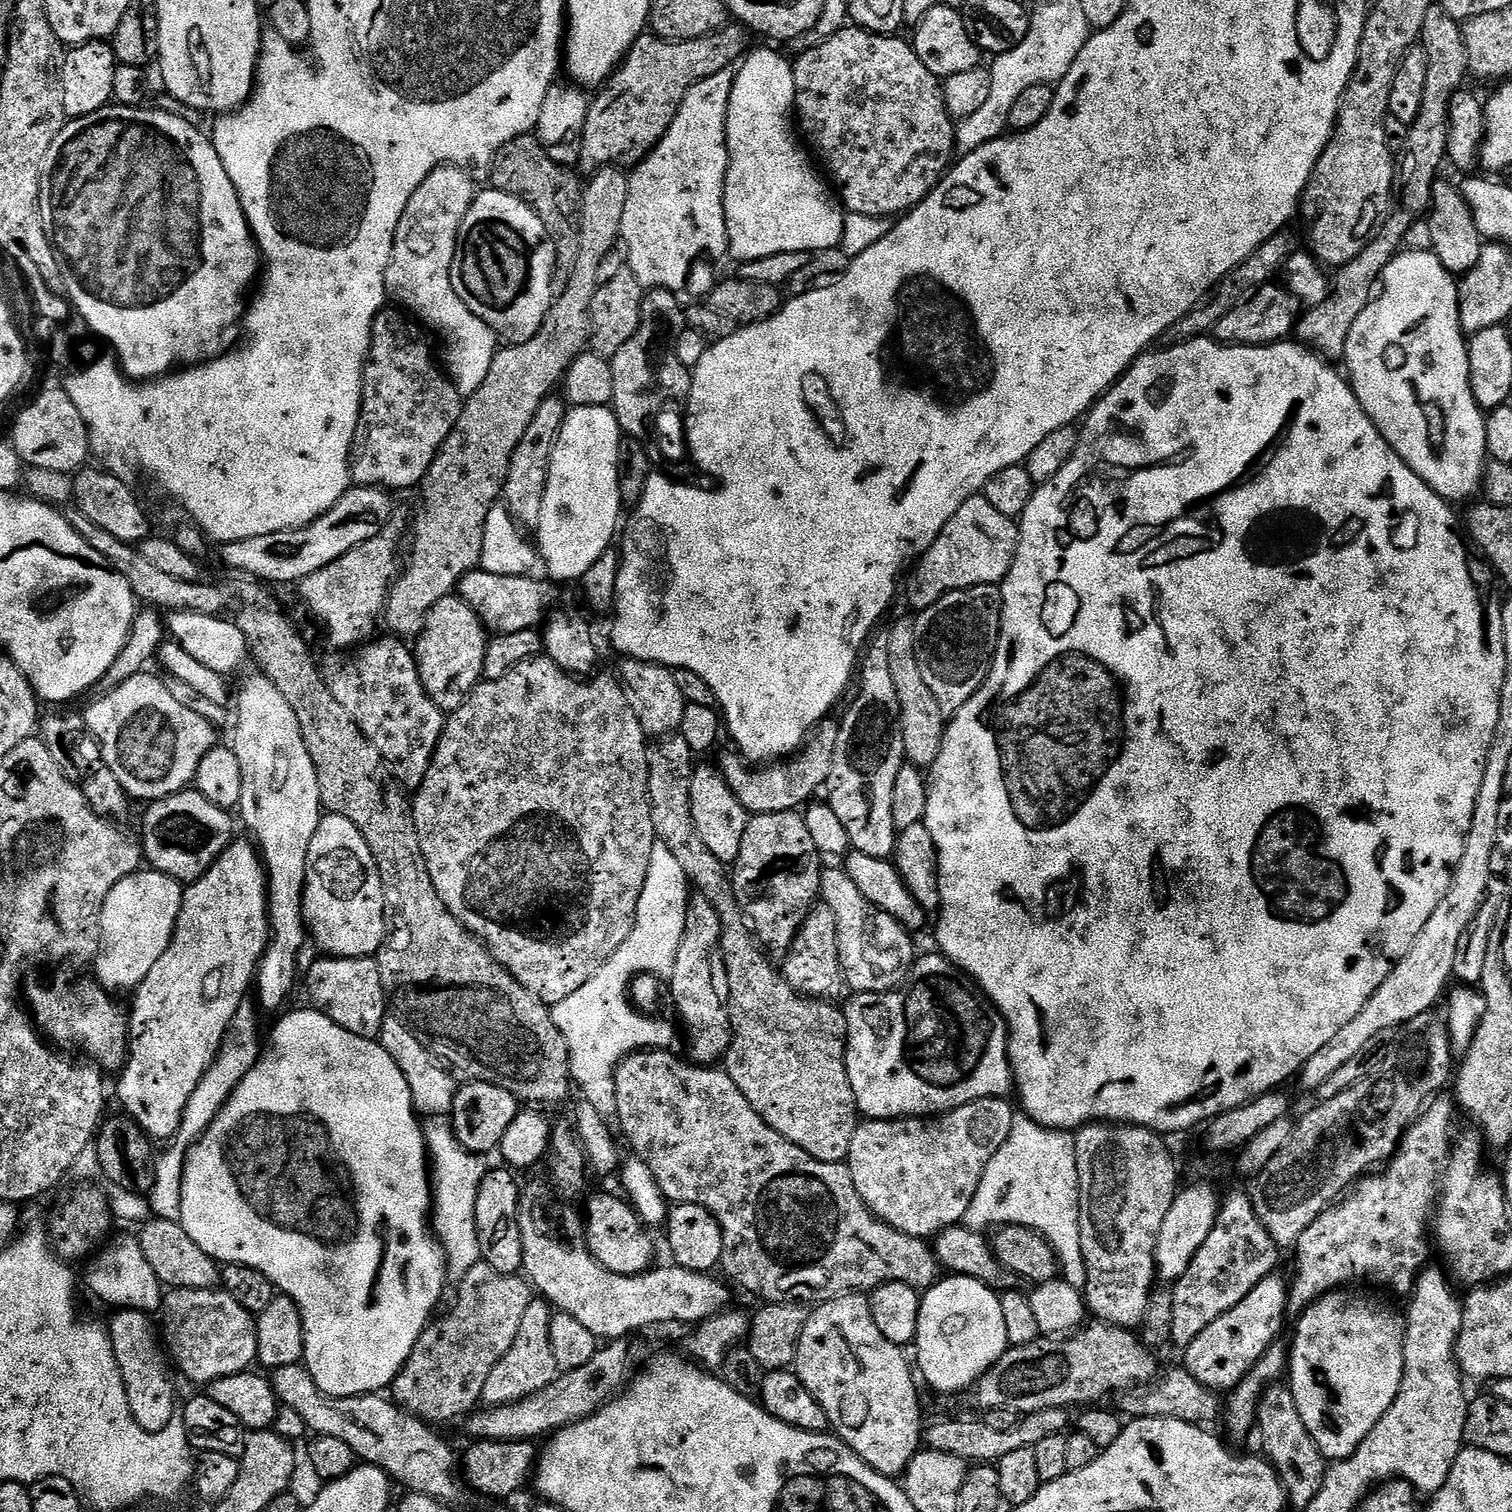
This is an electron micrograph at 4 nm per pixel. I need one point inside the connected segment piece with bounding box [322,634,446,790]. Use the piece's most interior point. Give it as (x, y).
(381, 689)

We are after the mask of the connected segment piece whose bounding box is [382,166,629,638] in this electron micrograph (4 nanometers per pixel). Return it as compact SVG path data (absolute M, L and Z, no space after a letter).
M609 166L599 169L593 176L596 177L589 184L587 181L582 188L580 249L574 266L567 273L568 281L565 282L564 289L561 292L559 289L543 326L538 334L534 334L534 338L530 338L530 342L508 344L497 351L494 362L490 362L490 374L486 374L486 382L482 382L482 386L478 386L478 390L474 390L474 394L464 400L464 409L454 430L450 430L440 453L424 476L424 483L419 485L420 509L416 512L416 520L414 516L410 524L406 559L392 582L382 613L383 627L385 624L388 627L385 629L397 637L419 637L430 610L438 606L442 598L457 591L460 579L466 573L480 567L486 514L490 514L490 510L503 497L510 458L514 458L514 450L518 442L522 442L522 434L526 434L534 414L538 414L538 406L542 406L544 399L557 391L558 385L568 373L568 367L589 347L592 338L592 303L596 289L600 287L598 266L602 266L602 258L606 258L606 254L610 254L610 250L622 239L620 231L622 213L626 211L629 173L619 167Z

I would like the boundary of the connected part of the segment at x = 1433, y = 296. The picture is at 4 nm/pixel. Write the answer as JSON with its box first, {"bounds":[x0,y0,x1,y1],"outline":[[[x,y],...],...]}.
{"bounds":[1343,251,1490,502],"outline":[[[1401,251],[1393,260],[1392,265],[1384,271],[1382,287],[1378,295],[1372,299],[1370,306],[1362,310],[1358,322],[1350,330],[1350,338],[1346,338],[1346,350],[1343,363],[1348,364],[1347,379],[1352,385],[1352,393],[1358,398],[1362,410],[1374,422],[1374,426],[1386,438],[1386,442],[1422,478],[1443,500],[1457,502],[1456,500],[1468,500],[1471,496],[1479,497],[1484,482],[1484,470],[1490,459],[1488,455],[1488,443],[1486,442],[1486,412],[1478,406],[1478,402],[1472,393],[1470,386],[1470,362],[1468,361],[1468,346],[1466,334],[1460,328],[1460,289],[1451,272],[1438,262],[1438,258],[1431,252]]]}

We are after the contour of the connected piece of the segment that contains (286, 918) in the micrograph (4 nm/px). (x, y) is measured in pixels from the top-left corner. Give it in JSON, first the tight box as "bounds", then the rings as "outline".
{"bounds":[230,675,322,1009],"outline":[[[255,675],[245,682],[240,692],[240,724],[244,727],[244,740],[231,741],[230,747],[238,758],[238,766],[242,766],[242,798],[238,813],[244,819],[247,835],[254,841],[268,873],[270,939],[260,960],[254,992],[260,995],[261,1009],[283,1009],[296,984],[296,959],[304,948],[304,936],[306,940],[306,858],[322,819],[322,805],[318,774],[310,750],[306,750],[306,742],[302,742],[302,730],[298,718],[294,718],[294,710],[290,710],[290,702],[278,694],[270,678]]]}

